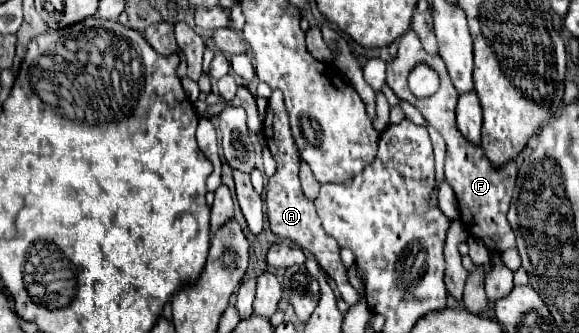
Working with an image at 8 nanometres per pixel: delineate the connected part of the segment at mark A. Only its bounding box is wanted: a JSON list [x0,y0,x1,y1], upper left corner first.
[263,89,361,306]

